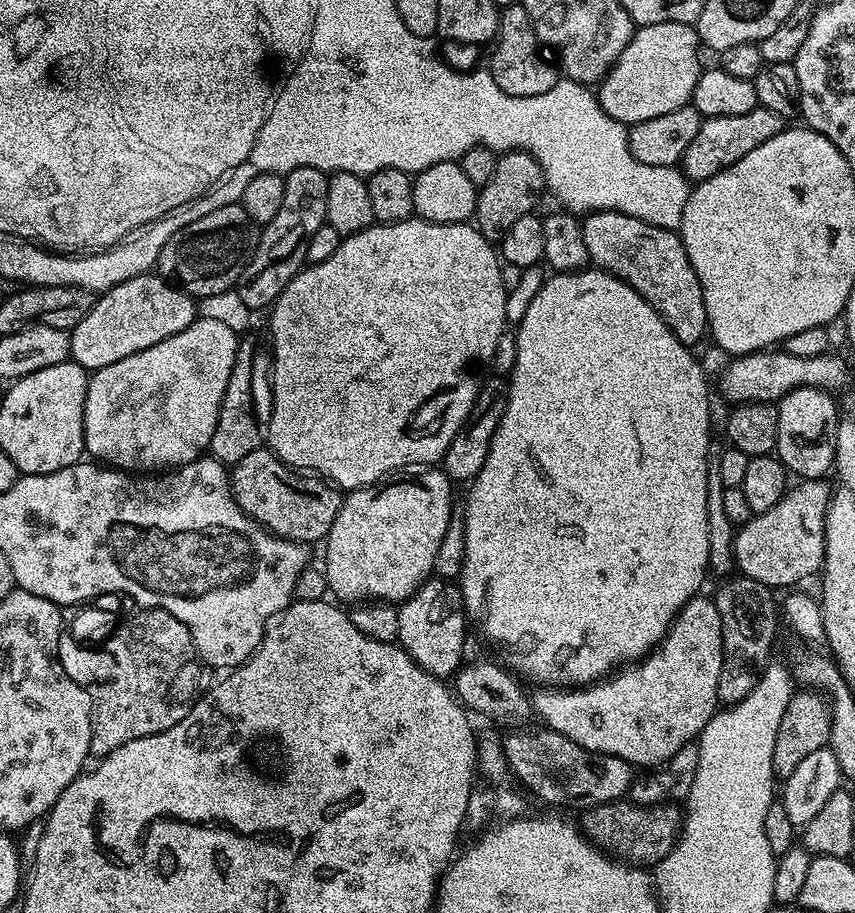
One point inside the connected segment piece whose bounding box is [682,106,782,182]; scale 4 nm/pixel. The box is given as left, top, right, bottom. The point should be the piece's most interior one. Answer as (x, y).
(721, 140)

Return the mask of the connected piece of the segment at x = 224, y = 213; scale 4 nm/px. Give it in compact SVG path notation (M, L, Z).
M222 206L214 210L214 214L206 214L206 218L198 218L198 222L190 222L190 226L178 230L178 234L162 246L155 271L193 298L220 296L239 281L254 254L257 239L258 226L243 206Z

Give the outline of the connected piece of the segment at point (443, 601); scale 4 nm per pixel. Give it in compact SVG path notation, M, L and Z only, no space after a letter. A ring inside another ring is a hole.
M429 578L420 585L415 594L399 605L399 609L400 647L428 675L437 678L451 677L465 659L463 656L466 613L464 601L460 599L459 587L447 580Z

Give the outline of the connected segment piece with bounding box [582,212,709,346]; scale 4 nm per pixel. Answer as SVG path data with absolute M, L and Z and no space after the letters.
M589 212L583 217L582 227L586 238L588 259L597 269L617 276L622 282L629 284L634 291L642 294L650 306L670 326L670 330L678 338L678 342L696 346L703 336L709 335L706 302L702 298L702 286L698 282L698 274L694 274L694 266L690 266L690 258L686 254L684 244L679 235L671 228L650 226L650 222L642 222L630 214L621 212Z

